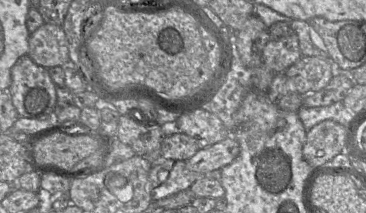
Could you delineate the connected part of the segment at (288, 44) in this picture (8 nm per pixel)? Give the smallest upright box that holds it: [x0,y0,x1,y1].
[262,32,302,73]

